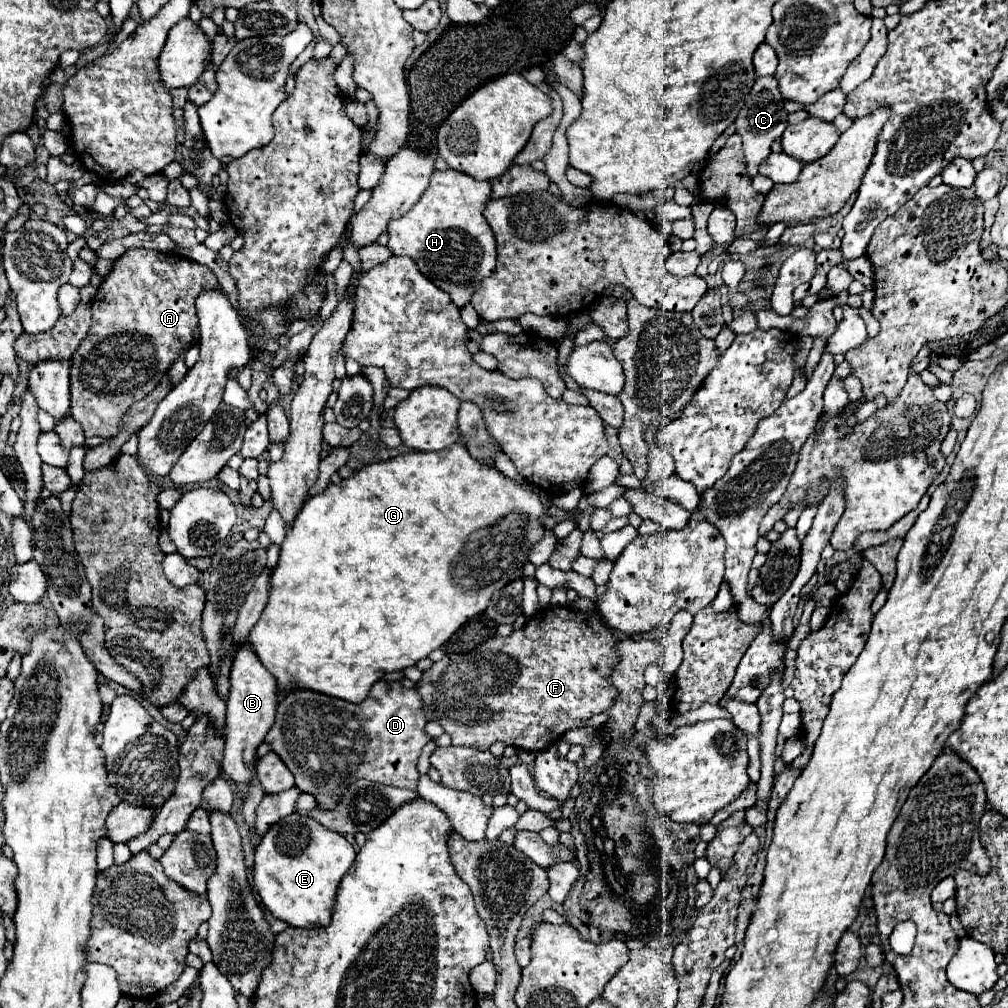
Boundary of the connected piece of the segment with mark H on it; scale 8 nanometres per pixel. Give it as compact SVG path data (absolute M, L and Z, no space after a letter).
M434 171L418 203L388 225L388 247L392 253L412 257L418 269L432 279L434 285L450 293L458 307L470 303L480 281L490 277L496 269L496 241L482 213L490 201L490 189L492 185L488 181L478 181L460 171Z

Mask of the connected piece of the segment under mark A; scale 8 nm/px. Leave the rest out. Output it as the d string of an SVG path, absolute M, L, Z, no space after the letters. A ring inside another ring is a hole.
M128 249L104 277L96 297L92 299L92 325L88 335L72 357L70 415L84 429L86 437L112 437L122 429L122 417L132 403L146 397L166 375L178 355L194 343L192 331L198 327L194 299L202 289L216 285L216 277L204 265L180 257L178 253L160 253L150 249Z

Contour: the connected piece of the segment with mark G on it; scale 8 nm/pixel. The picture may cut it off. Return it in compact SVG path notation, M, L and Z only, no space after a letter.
M454 443L446 451L412 451L406 455L398 455L388 461L378 461L364 465L362 469L354 471L348 479L340 483L328 485L322 493L306 499L302 511L298 513L294 525L290 527L282 549L278 565L272 573L272 589L268 605L254 629L250 631L250 645L264 663L264 667L276 677L280 695L286 695L290 689L312 689L318 693L334 695L346 701L362 701L368 697L370 687L382 679L384 673L402 671L416 661L428 657L430 651L442 647L468 619L476 617L488 607L488 601L494 591L502 589L504 585L522 579L524 565L530 561L532 547L544 537L544 517L548 517L548 507L542 501L544 493L532 491L530 487L502 475L496 467L476 461L464 443Z

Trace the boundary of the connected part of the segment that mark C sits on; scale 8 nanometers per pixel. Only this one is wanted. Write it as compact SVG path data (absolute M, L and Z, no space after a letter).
M758 77L750 97L746 99L746 105L740 109L734 125L736 125L736 133L742 137L742 147L744 147L744 155L746 155L746 169L750 177L758 175L758 167L760 163L770 155L770 145L784 133L788 121L786 121L786 109L784 109L784 101L782 95L778 91L778 81L776 77Z

